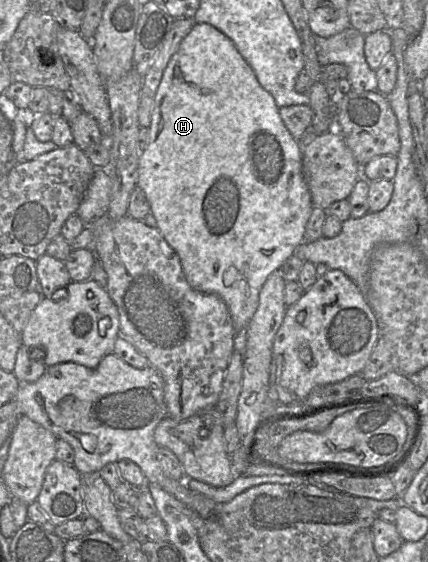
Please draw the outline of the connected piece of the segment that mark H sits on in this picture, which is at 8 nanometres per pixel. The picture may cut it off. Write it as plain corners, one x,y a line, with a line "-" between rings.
196,23
192,27
163,72
154,98
148,144
139,158
136,185
143,190
149,202
150,213
154,215
157,229
177,253
189,285
197,291
219,296
228,308
235,332
244,332
258,308
259,293
267,278
280,269
295,248
303,242
305,226
311,216
313,204
303,175
300,143
285,127
273,97
261,87
234,43
210,24

